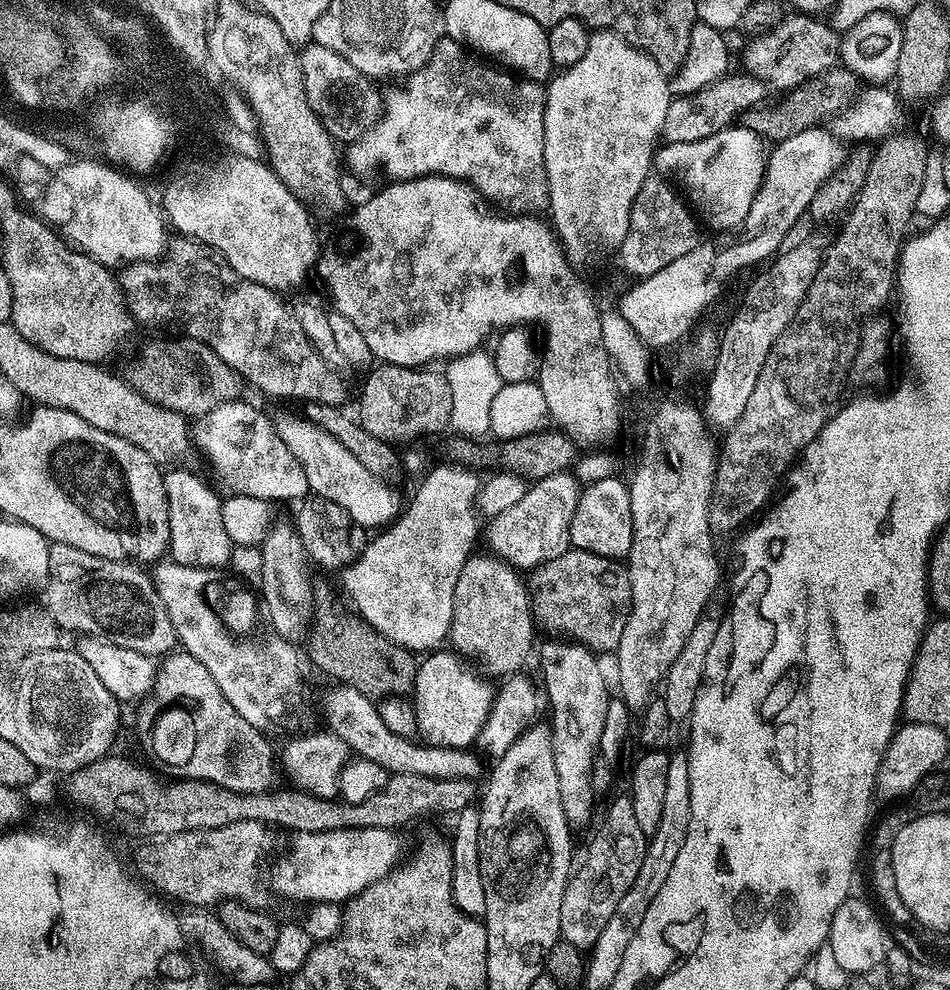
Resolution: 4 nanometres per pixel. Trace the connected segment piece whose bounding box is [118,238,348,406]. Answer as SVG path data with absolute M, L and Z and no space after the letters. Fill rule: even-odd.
M187 238L171 241L166 257L157 262L145 262L127 267L118 276L120 289L128 302L133 319L140 325L157 324L164 328L169 324L177 328L189 340L197 340L206 345L222 362L233 368L252 387L268 396L281 396L284 400L328 403L343 405L348 396L348 388L337 369L320 356L318 350L306 338L302 322L298 322L295 311L287 308L279 300L273 289L258 282L242 278L223 258L205 244L198 244Z

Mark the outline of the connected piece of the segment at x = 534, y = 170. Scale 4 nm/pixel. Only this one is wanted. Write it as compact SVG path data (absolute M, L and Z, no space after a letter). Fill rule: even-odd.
M447 38L438 42L434 54L419 72L412 73L408 86L401 92L387 93L386 111L379 122L360 140L347 145L348 164L356 172L368 172L381 164L389 172L393 181L416 180L420 176L453 176L456 180L470 181L479 192L492 202L495 200L544 200L548 194L547 172L543 162L543 112L545 89L539 83L517 78L511 71L501 70L483 59L477 58L463 44Z

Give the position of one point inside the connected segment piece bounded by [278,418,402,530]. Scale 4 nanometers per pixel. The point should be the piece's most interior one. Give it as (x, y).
(333, 473)

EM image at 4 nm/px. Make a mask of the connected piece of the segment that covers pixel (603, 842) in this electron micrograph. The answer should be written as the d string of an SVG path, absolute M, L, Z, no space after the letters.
M631 795L614 797L596 837L588 846L584 866L575 869L568 882L565 897L562 898L561 939L581 950L590 950L596 944L602 926L610 922L618 902L633 885L634 878L641 869L642 860L647 854L648 839L642 826L638 826L638 818L634 818Z

